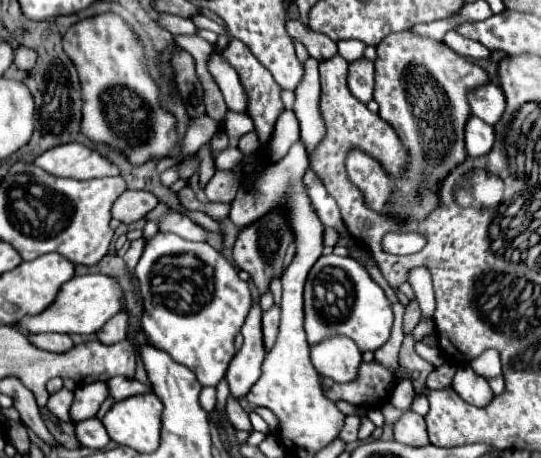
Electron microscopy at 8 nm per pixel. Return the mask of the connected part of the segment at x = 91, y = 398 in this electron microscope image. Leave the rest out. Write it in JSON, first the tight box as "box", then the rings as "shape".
{"box":[71,381,109,421],"shape":[[[95,381],[89,385],[79,385],[75,389],[75,401],[71,409],[73,421],[83,421],[95,417],[101,403],[109,397],[109,387],[105,381]]]}

